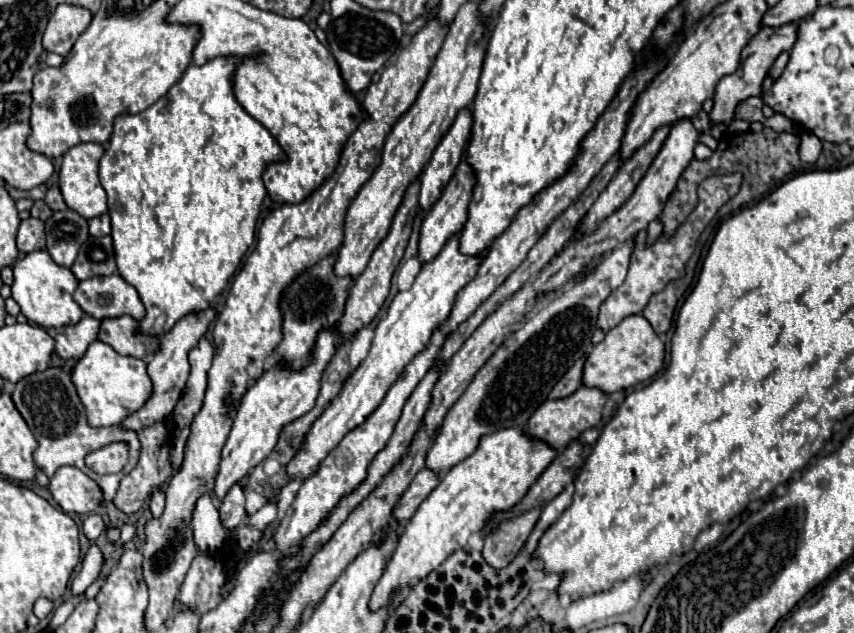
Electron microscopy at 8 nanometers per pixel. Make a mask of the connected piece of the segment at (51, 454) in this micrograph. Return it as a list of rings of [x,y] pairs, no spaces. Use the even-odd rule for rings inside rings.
[[[52,366],[52,368],[46,368],[44,372],[34,372],[22,380],[16,382],[14,386],[14,392],[12,392],[12,400],[18,408],[18,412],[22,414],[22,418],[26,420],[28,428],[32,430],[34,438],[38,440],[38,450],[34,452],[34,462],[36,466],[50,478],[60,466],[76,466],[80,468],[84,474],[88,474],[92,480],[96,480],[96,484],[102,488],[104,492],[104,500],[110,502],[114,500],[116,496],[116,490],[118,490],[118,484],[122,480],[122,476],[126,476],[138,462],[138,456],[140,456],[140,442],[136,438],[136,432],[134,430],[124,430],[122,426],[100,426],[100,428],[94,428],[88,424],[86,420],[86,412],[84,412],[84,406],[76,394],[76,388],[72,384],[72,376],[70,372],[66,372],[64,368],[60,366]],[[118,440],[124,440],[130,444],[130,460],[124,468],[124,472],[118,472],[118,474],[108,474],[108,476],[100,476],[96,472],[92,472],[90,468],[86,468],[84,464],[84,456],[92,450],[98,450],[106,444],[112,444],[112,442],[118,442]]]

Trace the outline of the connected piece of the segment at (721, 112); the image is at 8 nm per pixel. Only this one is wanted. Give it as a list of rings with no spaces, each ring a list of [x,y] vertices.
[[[786,24],[786,26],[780,26],[778,30],[772,30],[768,26],[760,28],[758,34],[744,46],[738,70],[734,74],[724,76],[718,82],[718,88],[716,88],[716,94],[714,94],[714,108],[710,112],[710,120],[712,122],[730,122],[730,120],[734,120],[734,110],[742,100],[746,100],[750,96],[760,96],[762,80],[766,78],[772,62],[778,58],[780,52],[790,50],[794,40],[796,40],[796,24]]]

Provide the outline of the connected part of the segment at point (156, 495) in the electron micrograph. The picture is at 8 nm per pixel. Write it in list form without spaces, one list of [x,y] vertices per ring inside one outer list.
[[[162,488],[152,492],[152,496],[150,496],[150,510],[152,510],[154,516],[160,516],[160,512],[164,510],[164,490]]]

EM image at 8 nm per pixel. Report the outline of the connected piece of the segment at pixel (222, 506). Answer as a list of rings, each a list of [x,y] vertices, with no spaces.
[[[234,484],[226,496],[220,500],[218,504],[218,512],[220,512],[220,522],[224,528],[234,530],[238,524],[242,524],[246,520],[246,510],[244,510],[244,492],[238,484]]]

